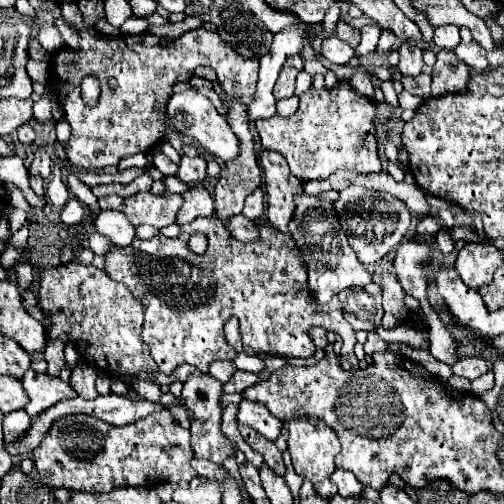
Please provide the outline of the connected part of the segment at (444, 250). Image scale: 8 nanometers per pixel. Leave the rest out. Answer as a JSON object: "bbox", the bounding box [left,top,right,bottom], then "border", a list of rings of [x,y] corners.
{"bbox":[436,232,454,256],"border":[[[438,232],[436,236],[436,248],[442,256],[448,256],[454,250],[454,240],[446,232]]]}

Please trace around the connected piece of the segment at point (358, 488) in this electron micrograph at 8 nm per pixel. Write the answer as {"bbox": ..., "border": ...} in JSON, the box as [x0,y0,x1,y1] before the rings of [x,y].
{"bbox":[330,470,362,498],"border":[[[336,470],[330,480],[338,486],[338,494],[342,498],[356,498],[362,494],[362,484],[356,480],[354,474],[348,474],[348,470]]]}

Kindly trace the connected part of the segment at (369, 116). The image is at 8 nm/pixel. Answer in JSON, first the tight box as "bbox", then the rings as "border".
{"bbox":[256,80,382,180],"border":[[[342,80],[330,90],[326,86],[322,90],[310,86],[300,96],[300,106],[292,116],[284,118],[274,114],[268,120],[256,122],[256,130],[260,134],[260,144],[280,152],[288,160],[292,174],[300,180],[322,180],[340,168],[370,174],[382,170],[374,124],[376,114],[378,104],[358,94],[350,82]]]}

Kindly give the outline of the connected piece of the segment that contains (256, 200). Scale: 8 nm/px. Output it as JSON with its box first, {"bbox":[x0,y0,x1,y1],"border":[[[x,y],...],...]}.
{"bbox":[242,188,264,220],"border":[[[260,188],[246,196],[242,214],[244,214],[246,218],[250,218],[250,220],[258,220],[258,218],[262,218],[262,214],[264,214],[264,192],[262,192]]]}

